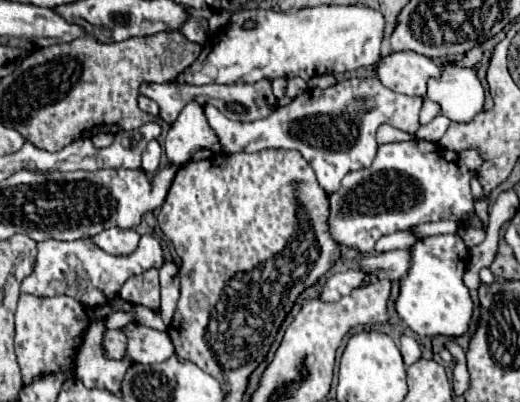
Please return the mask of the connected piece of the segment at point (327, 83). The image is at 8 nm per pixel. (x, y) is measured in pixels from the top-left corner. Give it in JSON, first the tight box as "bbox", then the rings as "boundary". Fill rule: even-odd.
{"bbox":[308,74,336,88],"boundary":[[[322,74],[322,76],[314,76],[308,80],[308,88],[330,88],[334,84],[336,80],[332,78],[332,74]]]}

